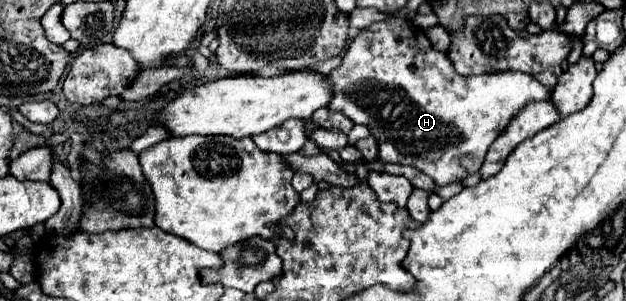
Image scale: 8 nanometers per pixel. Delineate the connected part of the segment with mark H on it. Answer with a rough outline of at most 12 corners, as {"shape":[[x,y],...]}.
{"shape":[[420,27],[362,29],[328,107],[378,163],[462,181],[518,109],[526,73],[458,75]]}

